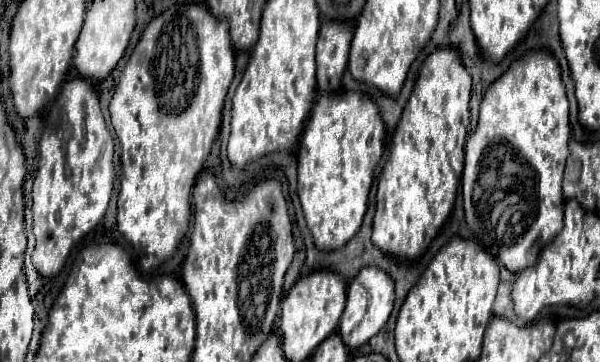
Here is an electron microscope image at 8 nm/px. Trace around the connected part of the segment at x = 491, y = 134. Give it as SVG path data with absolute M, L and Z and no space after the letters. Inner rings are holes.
M546 49L528 51L524 57L514 61L484 93L476 131L466 141L466 161L462 175L464 213L468 227L476 239L512 273L534 265L540 249L562 229L562 173L568 157L568 141L568 99L558 61Z

